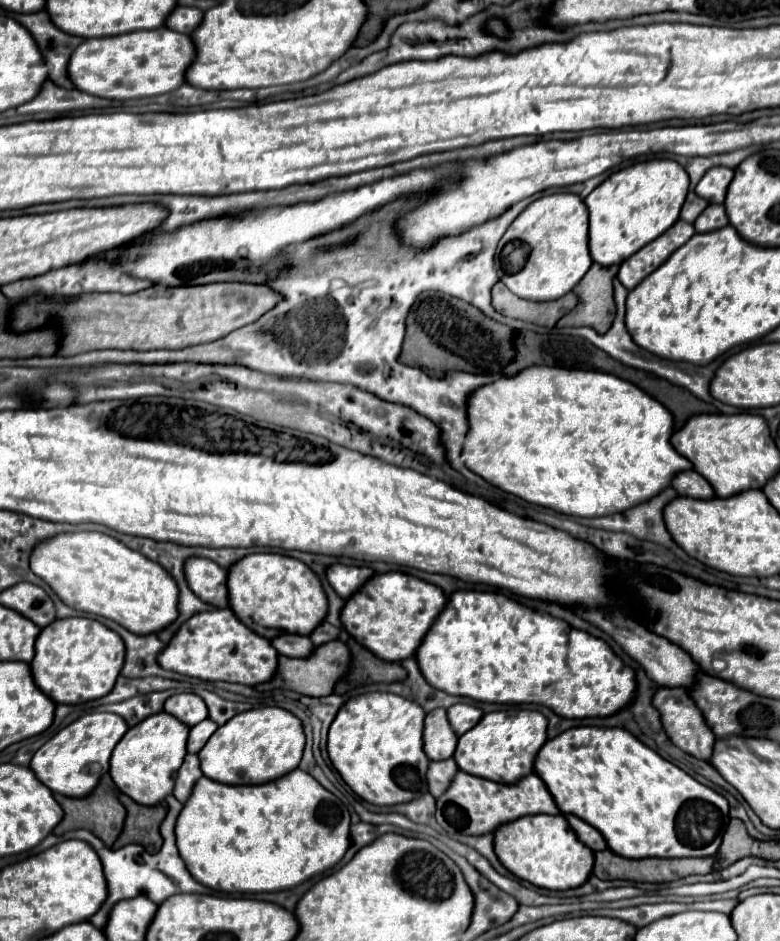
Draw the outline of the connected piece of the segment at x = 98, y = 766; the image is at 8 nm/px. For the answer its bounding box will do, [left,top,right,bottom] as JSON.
[31,713,127,797]

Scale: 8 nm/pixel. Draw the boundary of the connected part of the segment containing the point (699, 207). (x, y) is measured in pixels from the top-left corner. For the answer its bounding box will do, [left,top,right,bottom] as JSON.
[681,191,707,223]

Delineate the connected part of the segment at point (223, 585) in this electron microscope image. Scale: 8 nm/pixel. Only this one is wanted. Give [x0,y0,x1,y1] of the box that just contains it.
[185,557,229,607]

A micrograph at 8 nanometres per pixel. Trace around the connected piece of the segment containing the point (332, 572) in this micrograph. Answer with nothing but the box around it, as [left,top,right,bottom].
[327,565,375,599]

